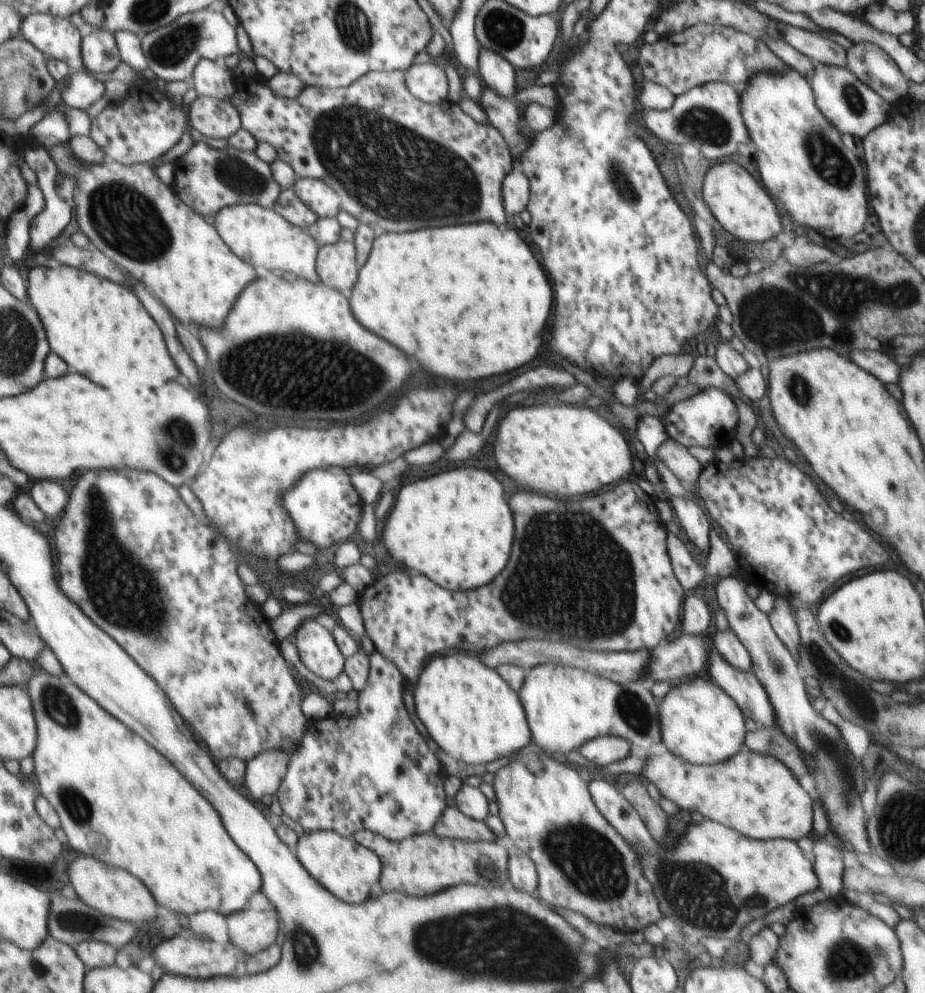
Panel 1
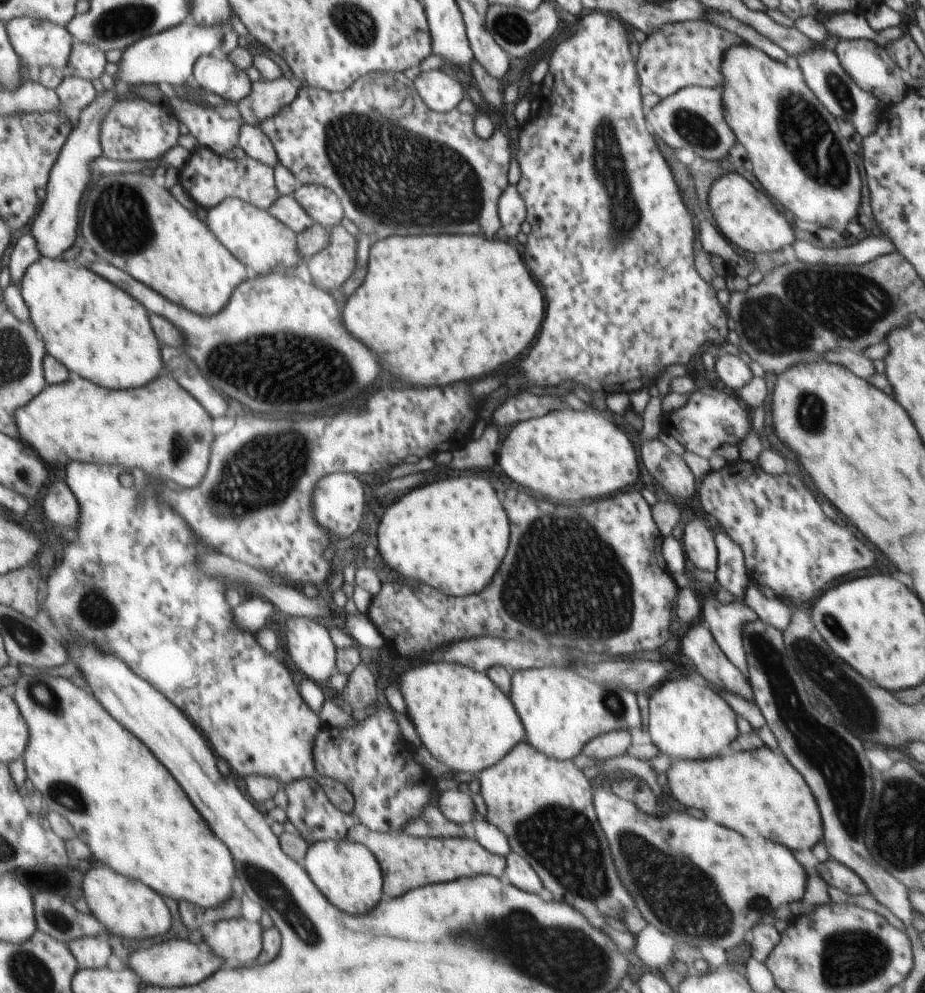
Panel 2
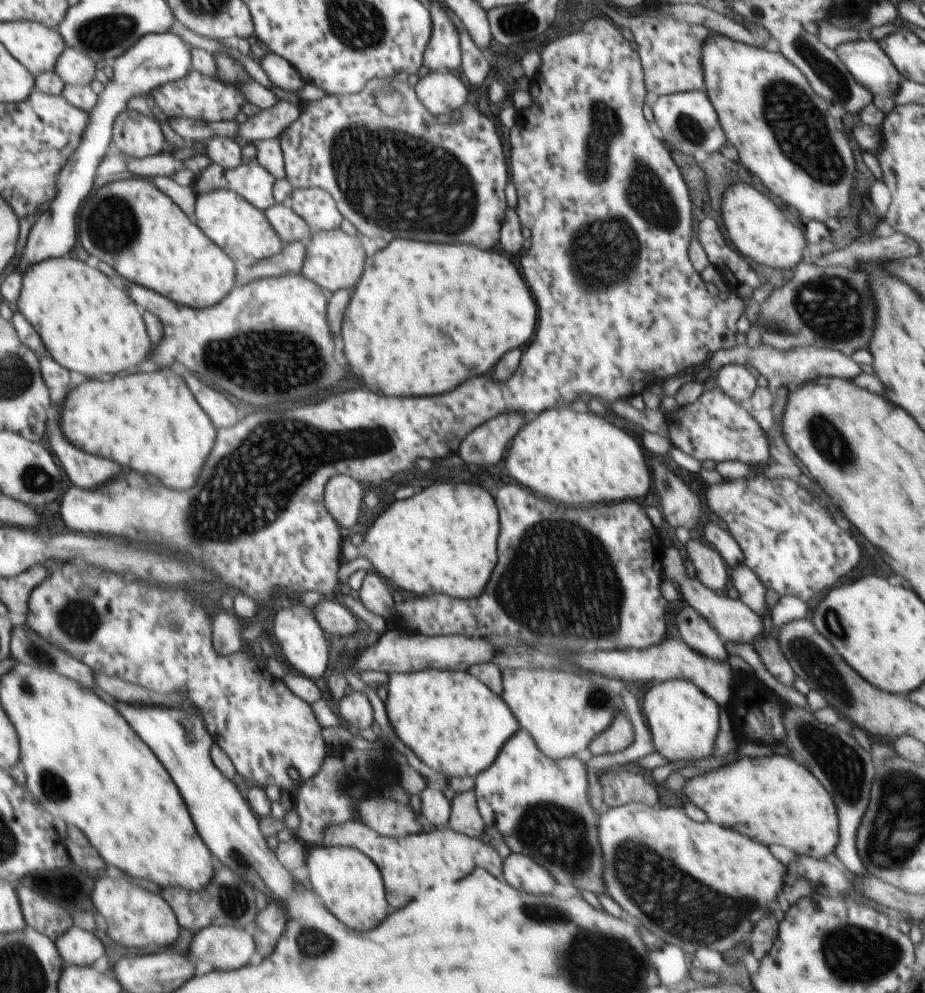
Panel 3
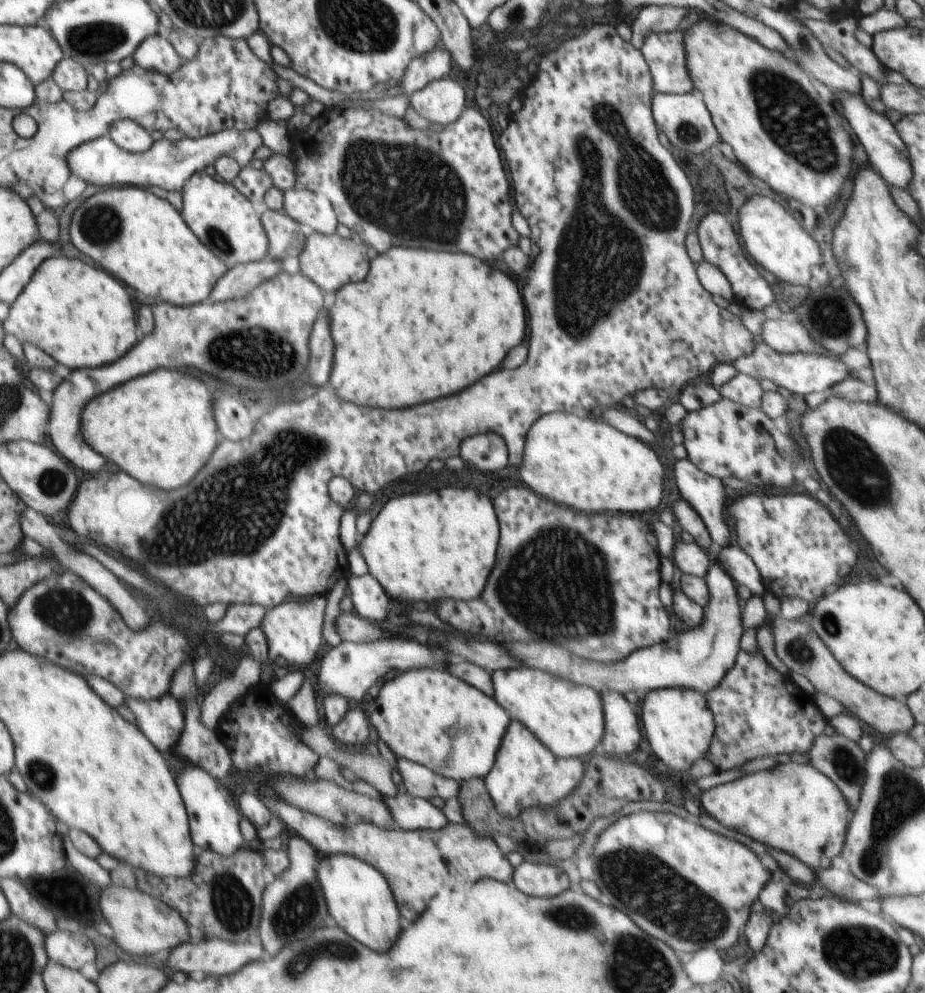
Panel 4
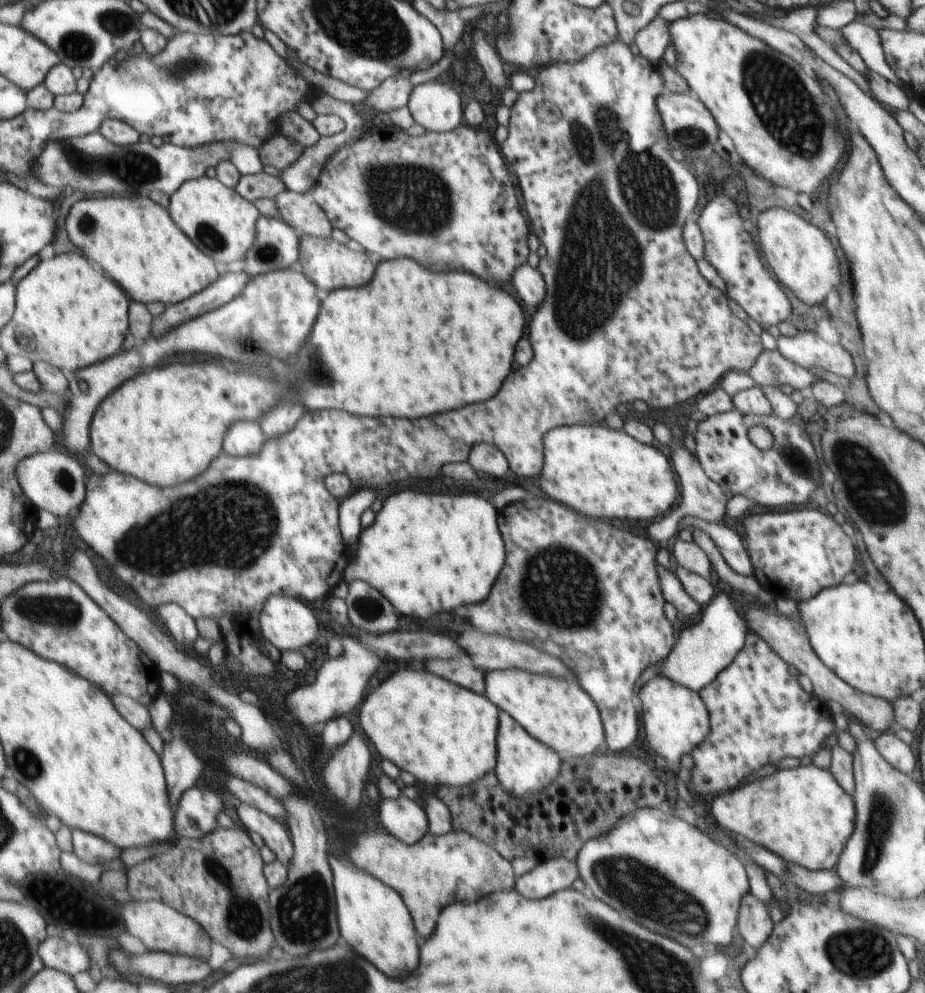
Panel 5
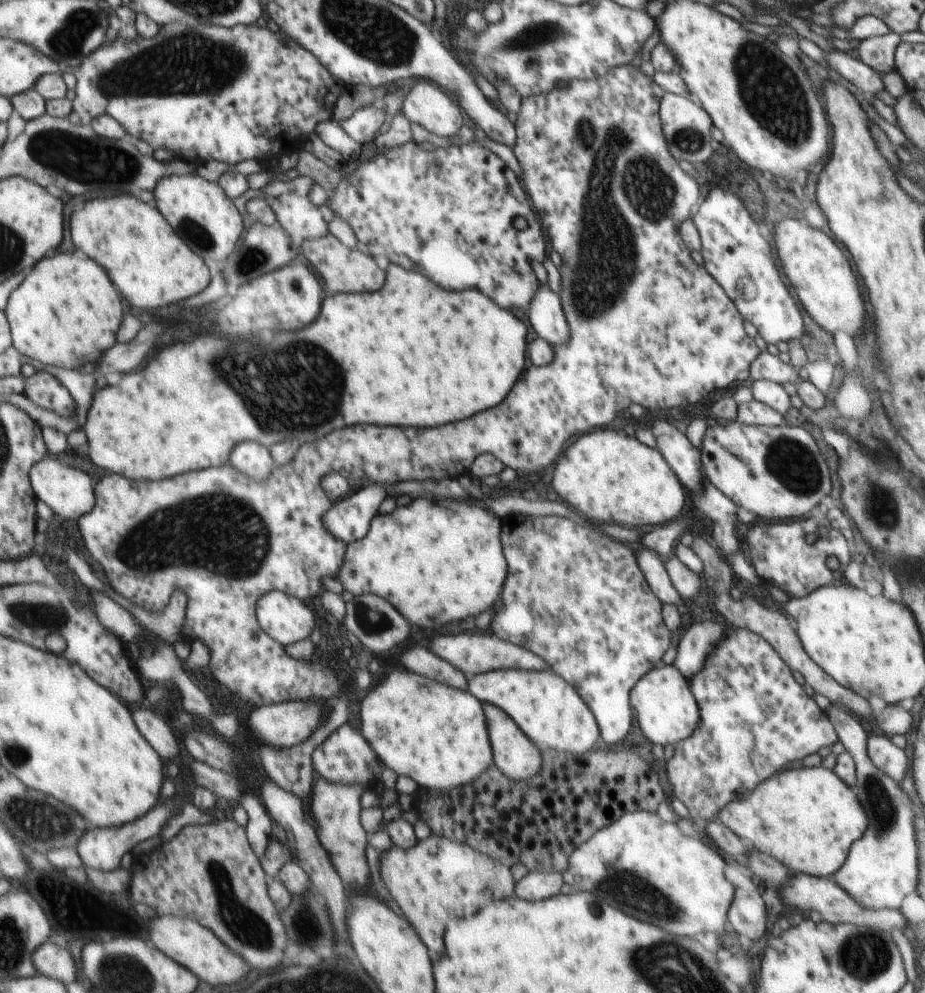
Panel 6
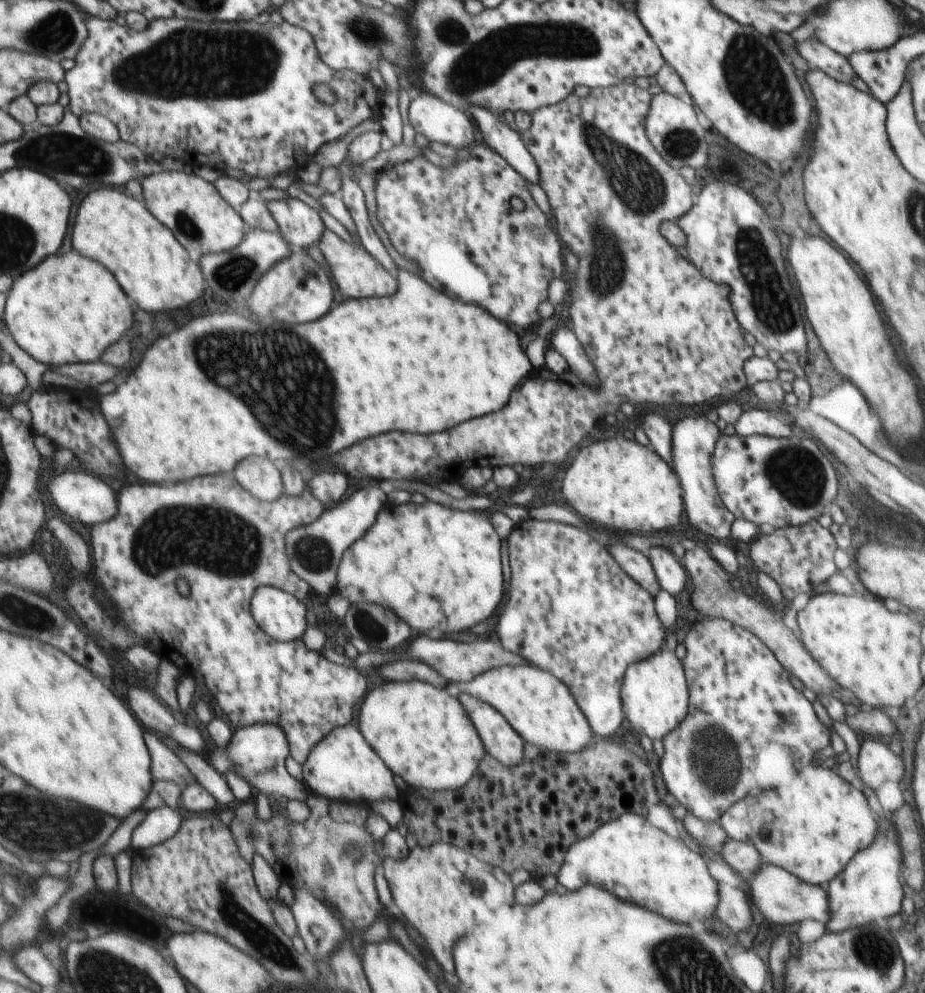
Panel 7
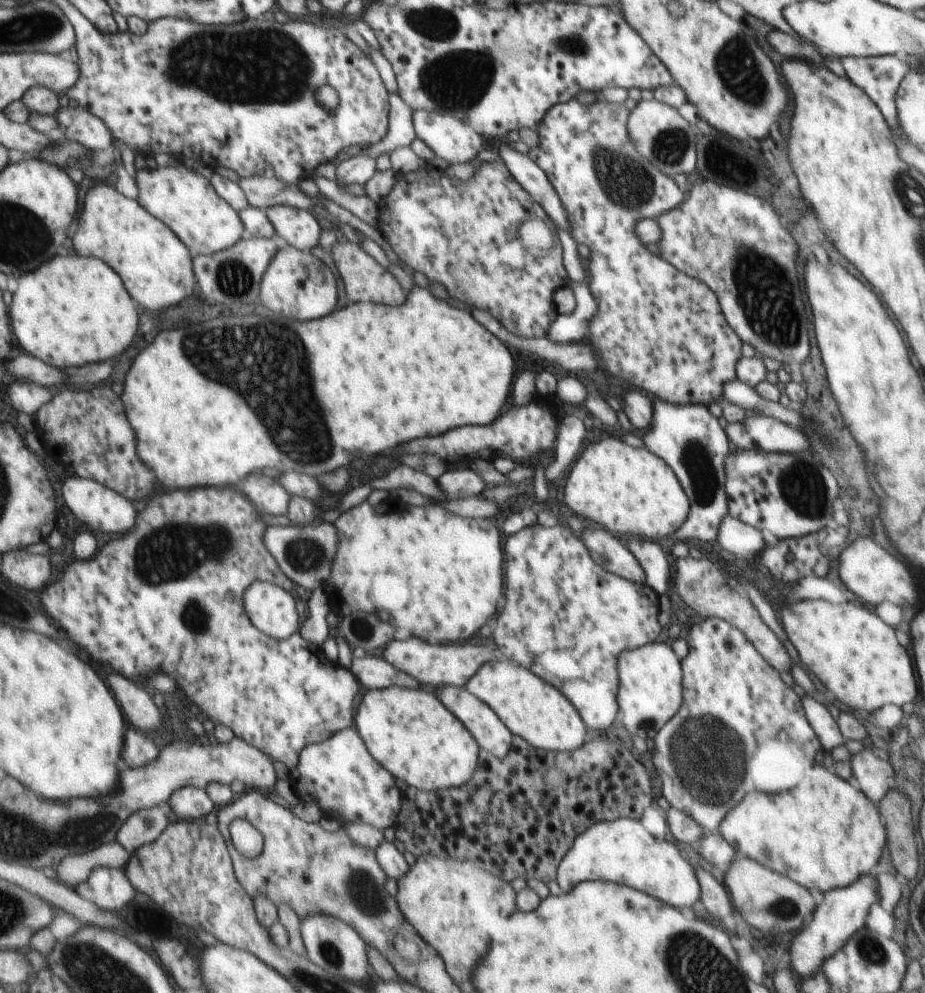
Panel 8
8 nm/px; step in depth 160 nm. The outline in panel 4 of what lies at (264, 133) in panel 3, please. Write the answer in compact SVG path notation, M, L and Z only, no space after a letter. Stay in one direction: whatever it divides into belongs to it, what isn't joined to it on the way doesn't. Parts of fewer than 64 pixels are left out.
M231 128L201 139L184 137L169 141L163 138L154 141L146 152L131 153L121 149L107 135L82 143L69 152L66 160L71 173L94 186L130 186L140 189L160 187L167 191L181 191L193 174L204 171L209 164L214 165L217 158L227 156L236 160L241 167L248 166L262 145L263 140L258 131L242 132Z

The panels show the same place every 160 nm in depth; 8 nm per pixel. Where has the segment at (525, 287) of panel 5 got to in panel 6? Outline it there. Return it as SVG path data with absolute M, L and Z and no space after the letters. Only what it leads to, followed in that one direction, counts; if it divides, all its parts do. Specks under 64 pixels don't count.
M548 284L542 285L533 294L528 309L528 320L540 338L546 338L550 344L566 344L570 340L568 322L560 297Z

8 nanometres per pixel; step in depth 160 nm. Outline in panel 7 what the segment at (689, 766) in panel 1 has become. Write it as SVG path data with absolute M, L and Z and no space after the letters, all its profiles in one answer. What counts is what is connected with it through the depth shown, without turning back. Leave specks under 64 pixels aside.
M810 763L794 778L794 788L788 798L794 798L796 808L790 800L782 800L774 790L750 794L726 810L718 823L725 830L728 839L753 842L762 863L779 866L808 884L820 886L825 886L836 875L840 875L857 852L868 848L877 839L877 816L868 805L866 796L858 785L844 780L835 770L812 766Z

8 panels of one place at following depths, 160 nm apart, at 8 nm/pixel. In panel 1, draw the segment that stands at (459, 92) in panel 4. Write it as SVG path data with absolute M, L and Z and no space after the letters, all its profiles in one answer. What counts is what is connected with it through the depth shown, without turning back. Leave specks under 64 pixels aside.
M435 63L413 64L405 71L405 83L422 102L438 105L449 98L445 70Z

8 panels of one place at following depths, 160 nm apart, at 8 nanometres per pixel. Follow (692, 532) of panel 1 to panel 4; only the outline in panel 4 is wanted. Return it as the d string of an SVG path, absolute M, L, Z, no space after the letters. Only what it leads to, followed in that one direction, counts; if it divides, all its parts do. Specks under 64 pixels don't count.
M711 562L708 574L704 577L709 588L709 601L703 608L704 616L698 626L688 632L673 633L670 640L634 651L625 659L610 663L600 663L580 658L564 648L550 642L508 642L503 650L517 659L525 667L540 669L557 677L575 682L579 685L602 689L614 689L620 694L635 692L644 700L649 690L678 687L697 690L706 694L716 688L724 675L734 666L740 650L740 637L743 633L742 613L738 605L737 585L731 576L718 564Z

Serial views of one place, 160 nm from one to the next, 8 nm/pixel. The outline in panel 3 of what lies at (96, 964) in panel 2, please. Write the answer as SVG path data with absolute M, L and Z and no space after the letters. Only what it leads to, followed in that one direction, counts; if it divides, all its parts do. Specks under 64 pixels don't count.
M79 927L69 928L60 935L56 945L63 962L72 966L90 967L105 954L96 934Z

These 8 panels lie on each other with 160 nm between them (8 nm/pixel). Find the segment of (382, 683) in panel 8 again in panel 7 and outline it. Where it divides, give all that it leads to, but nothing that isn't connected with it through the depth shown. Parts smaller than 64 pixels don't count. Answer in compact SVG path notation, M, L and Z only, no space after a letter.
M408 659L396 661L394 664L386 664L378 670L378 674L382 676L384 682L422 681L441 689L448 684L447 680L443 679L429 665Z

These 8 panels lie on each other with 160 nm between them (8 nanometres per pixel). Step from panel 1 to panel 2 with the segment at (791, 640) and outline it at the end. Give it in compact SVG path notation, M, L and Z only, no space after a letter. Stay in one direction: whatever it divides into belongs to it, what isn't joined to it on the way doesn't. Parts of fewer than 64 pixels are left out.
M752 580L744 591L743 602L756 612L756 618L774 625L783 632L790 622L792 612L782 604L781 600L782 598L764 596Z

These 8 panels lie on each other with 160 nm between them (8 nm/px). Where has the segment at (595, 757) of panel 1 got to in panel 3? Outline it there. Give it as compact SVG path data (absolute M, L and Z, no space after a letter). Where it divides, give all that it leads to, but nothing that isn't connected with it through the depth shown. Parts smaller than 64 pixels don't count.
M618 712L610 726L589 744L593 756L626 750L635 741L633 724L626 713Z

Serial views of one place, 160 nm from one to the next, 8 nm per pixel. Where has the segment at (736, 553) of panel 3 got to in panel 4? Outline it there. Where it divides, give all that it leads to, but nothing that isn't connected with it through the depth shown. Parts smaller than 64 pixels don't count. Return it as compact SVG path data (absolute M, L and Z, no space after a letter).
M688 458L678 459L675 464L674 478L676 478L676 484L678 490L680 490L681 498L688 502L700 515L714 542L714 547L718 549L730 545L730 530L724 521L724 508L728 506L729 502L726 500L726 492L724 491L722 481L719 478L702 472L702 469L699 469Z

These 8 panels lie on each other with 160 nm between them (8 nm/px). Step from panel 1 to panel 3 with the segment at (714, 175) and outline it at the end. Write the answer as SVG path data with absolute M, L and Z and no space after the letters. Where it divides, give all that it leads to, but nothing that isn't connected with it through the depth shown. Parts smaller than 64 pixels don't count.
M733 184L725 192L722 200L724 226L739 254L764 266L794 271L803 260L807 240L802 230L792 223L787 211L750 184Z

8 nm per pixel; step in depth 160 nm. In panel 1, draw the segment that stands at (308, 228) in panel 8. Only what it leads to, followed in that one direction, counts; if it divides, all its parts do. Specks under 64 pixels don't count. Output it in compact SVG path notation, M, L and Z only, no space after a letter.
M297 179L292 189L319 219L336 217L341 210L339 194L323 180Z

